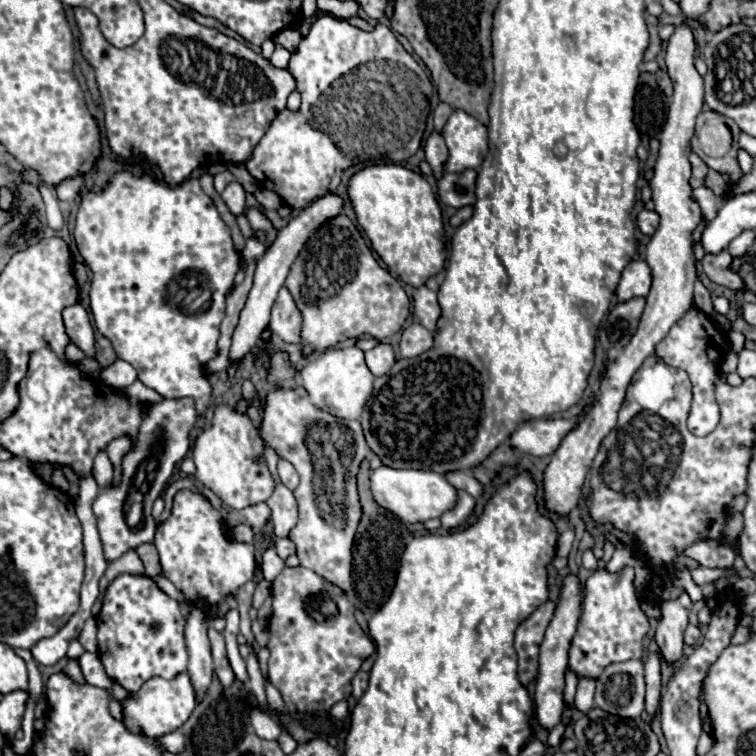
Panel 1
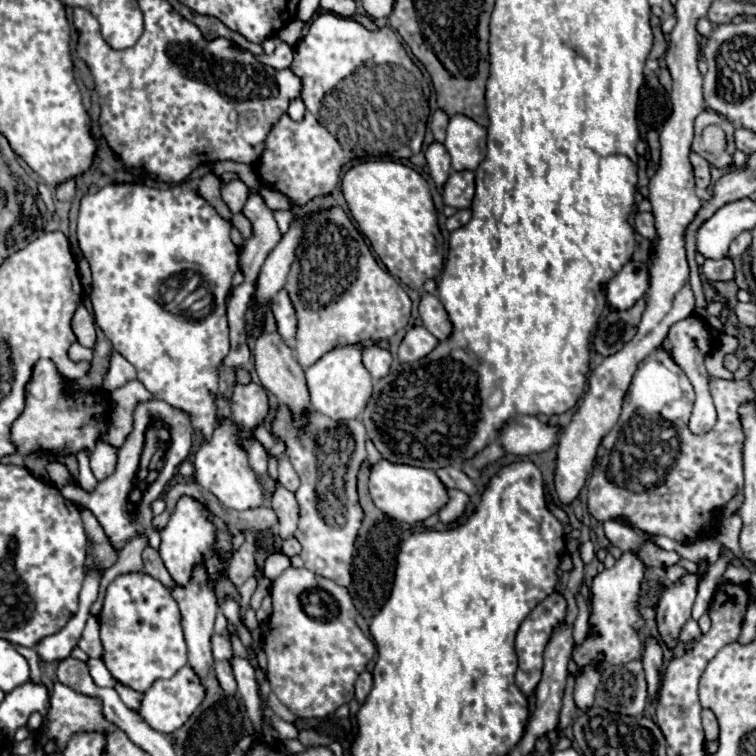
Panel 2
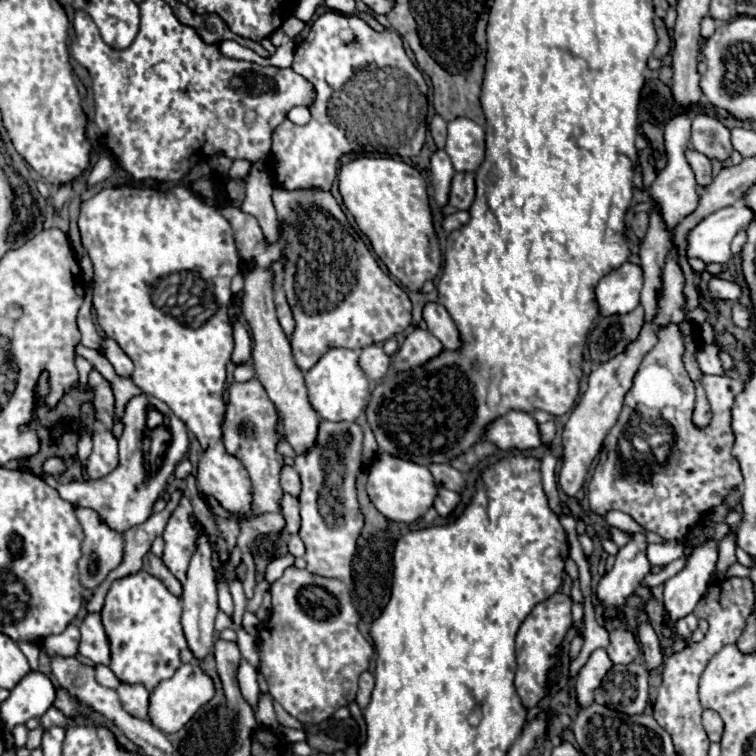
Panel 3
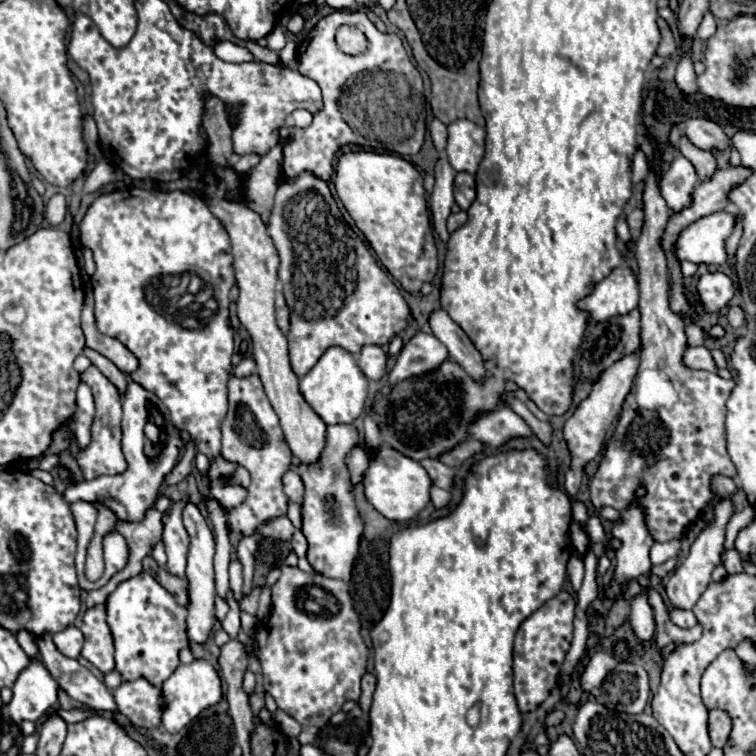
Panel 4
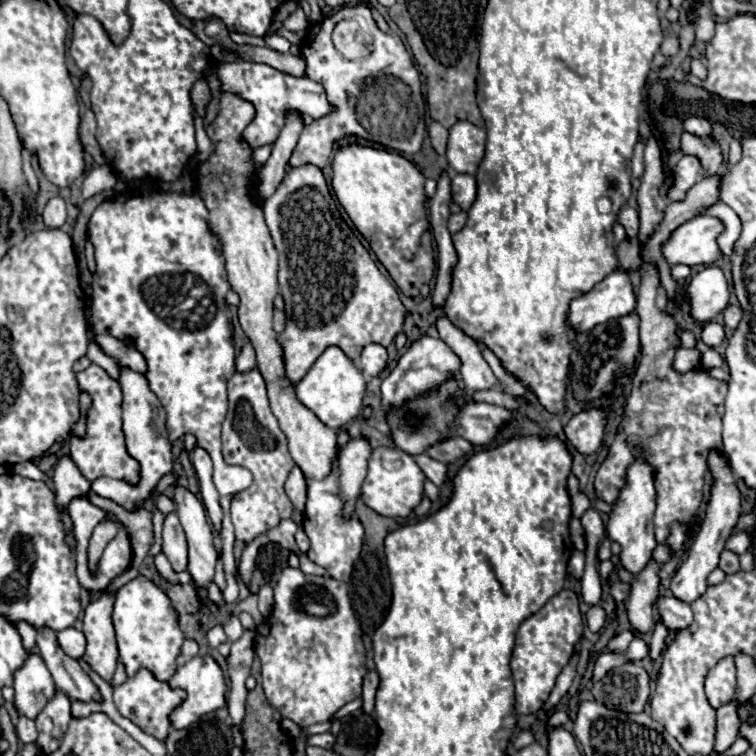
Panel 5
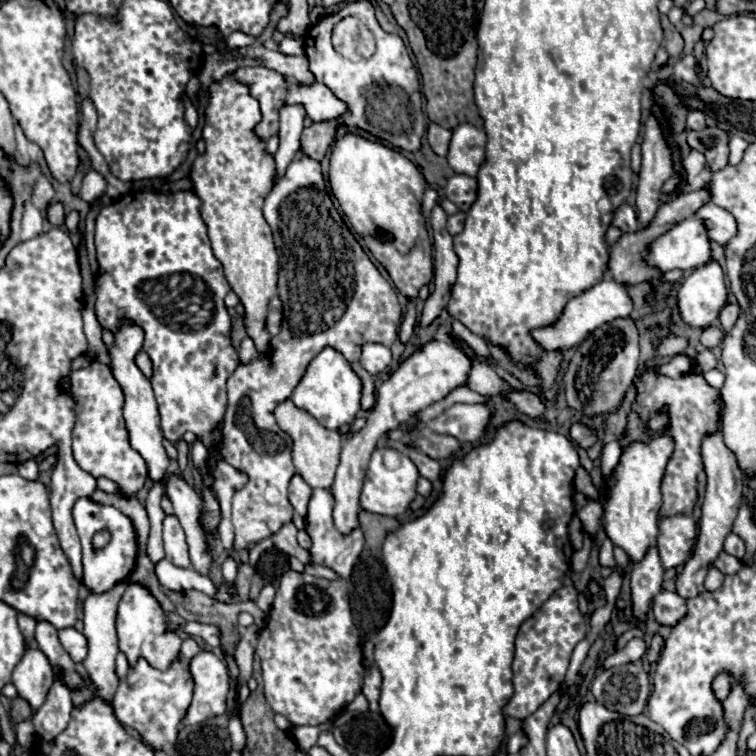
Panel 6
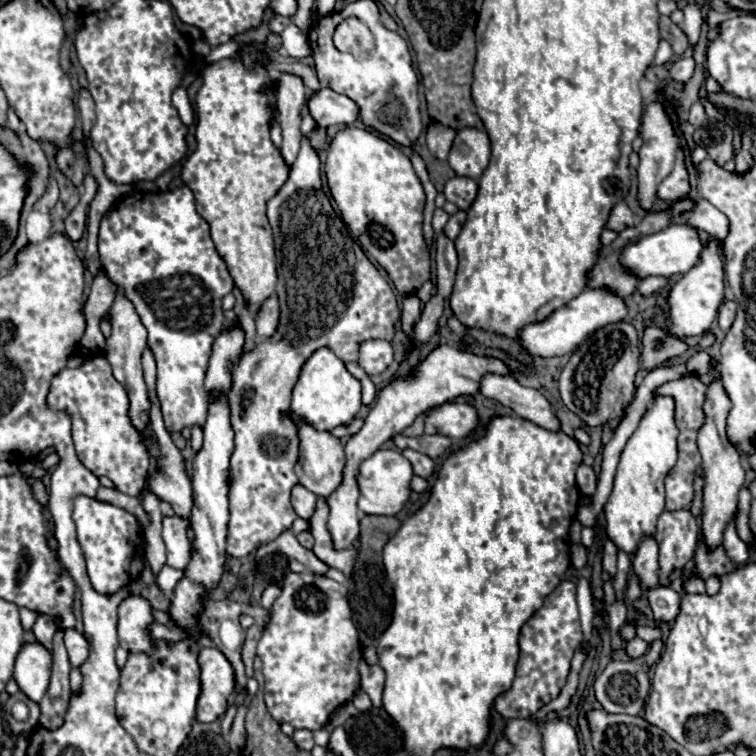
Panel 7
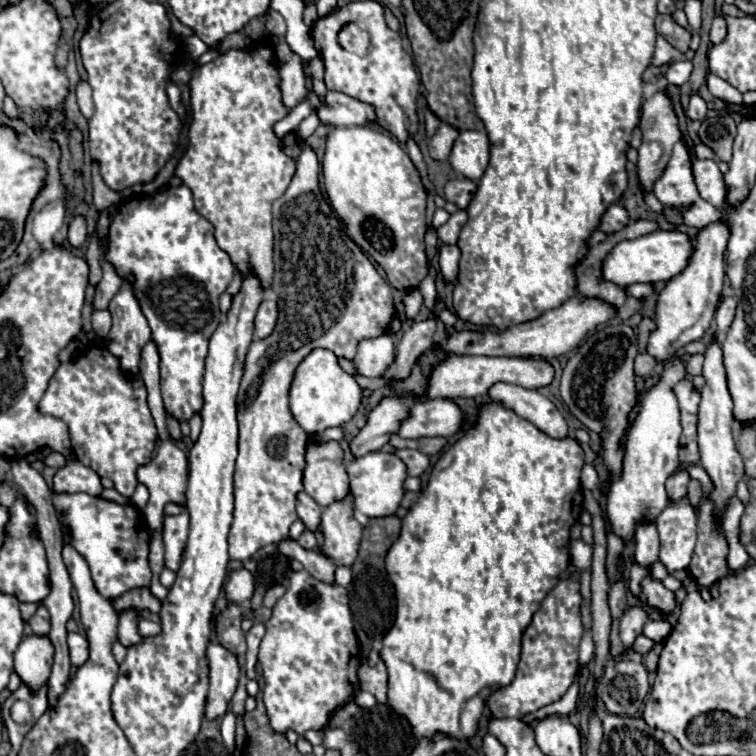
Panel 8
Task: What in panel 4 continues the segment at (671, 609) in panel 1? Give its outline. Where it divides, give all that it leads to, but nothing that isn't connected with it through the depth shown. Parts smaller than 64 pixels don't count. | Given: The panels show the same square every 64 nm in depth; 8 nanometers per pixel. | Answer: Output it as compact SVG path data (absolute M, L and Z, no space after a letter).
M728 496L720 498L714 504L712 522L708 522L708 526L698 534L698 538L694 540L694 544L690 548L688 558L682 560L682 564L674 570L674 574L670 576L670 580L666 584L666 592L668 592L668 598L670 598L672 606L676 606L676 608L692 608L698 602L698 598L702 596L702 592L706 590L706 586L710 584L710 574L720 564L720 554L724 550L726 524L732 518L732 514L734 514L734 504L732 504L732 500Z

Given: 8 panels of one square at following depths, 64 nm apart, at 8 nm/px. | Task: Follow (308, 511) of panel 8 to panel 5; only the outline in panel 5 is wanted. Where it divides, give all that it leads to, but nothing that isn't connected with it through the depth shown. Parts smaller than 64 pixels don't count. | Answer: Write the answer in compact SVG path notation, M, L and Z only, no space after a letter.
M294 468L286 480L286 494L298 512L304 512L306 498L308 498L308 484L300 468Z

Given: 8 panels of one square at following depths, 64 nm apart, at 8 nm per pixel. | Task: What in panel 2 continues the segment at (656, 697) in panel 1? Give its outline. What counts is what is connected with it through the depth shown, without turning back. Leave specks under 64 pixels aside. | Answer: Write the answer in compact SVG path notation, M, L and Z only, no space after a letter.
M648 636L644 644L644 654L642 654L642 664L646 670L646 680L648 680L648 696L654 698L658 692L660 684L660 666L662 666L662 646L656 638Z

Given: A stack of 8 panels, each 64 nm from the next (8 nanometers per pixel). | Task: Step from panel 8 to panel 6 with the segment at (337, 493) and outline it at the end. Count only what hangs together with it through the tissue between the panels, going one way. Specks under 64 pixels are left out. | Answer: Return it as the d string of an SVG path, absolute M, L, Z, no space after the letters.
M286 400L284 404L280 404L274 412L276 422L282 430L286 430L292 440L294 440L294 448L292 448L292 460L294 460L294 468L296 472L302 476L302 480L310 486L310 488L322 488L328 490L334 484L334 476L336 476L336 468L340 464L340 450L342 450L342 436L338 430L326 430L322 428L312 416L308 416L308 412L296 408L292 404L292 400Z

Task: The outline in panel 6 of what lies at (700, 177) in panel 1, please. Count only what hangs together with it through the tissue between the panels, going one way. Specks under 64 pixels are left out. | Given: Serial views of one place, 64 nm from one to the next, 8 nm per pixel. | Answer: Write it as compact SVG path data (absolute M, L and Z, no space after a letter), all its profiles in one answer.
M706 126L704 130L688 132L688 144L694 150L704 152L706 162L714 172L728 164L728 140L728 132L718 126Z

